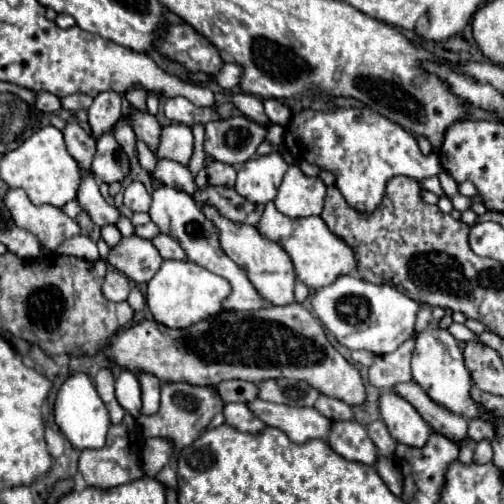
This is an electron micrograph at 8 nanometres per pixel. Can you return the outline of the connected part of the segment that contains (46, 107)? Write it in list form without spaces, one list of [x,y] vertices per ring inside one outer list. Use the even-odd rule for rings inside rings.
[[[38,93],[36,107],[38,107],[42,113],[54,113],[54,111],[58,111],[62,105],[60,105],[60,99],[58,99],[56,95],[50,95],[50,93]]]

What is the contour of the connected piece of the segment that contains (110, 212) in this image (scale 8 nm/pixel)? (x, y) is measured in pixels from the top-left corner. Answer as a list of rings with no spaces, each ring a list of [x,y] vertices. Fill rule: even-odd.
[[[82,175],[82,183],[78,189],[78,203],[92,217],[96,225],[116,225],[120,219],[120,211],[106,203],[98,191],[98,181],[92,175]]]

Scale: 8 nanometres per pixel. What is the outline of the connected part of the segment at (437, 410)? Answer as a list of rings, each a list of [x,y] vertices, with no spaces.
[[[414,381],[400,383],[400,385],[394,385],[392,391],[396,395],[404,397],[434,431],[448,437],[450,441],[456,441],[456,445],[460,445],[468,437],[468,419],[454,415],[454,413],[446,411],[444,407],[436,405],[418,383],[414,383]]]

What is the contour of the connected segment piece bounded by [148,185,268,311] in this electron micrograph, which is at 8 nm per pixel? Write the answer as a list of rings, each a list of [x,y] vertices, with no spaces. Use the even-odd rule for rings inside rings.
[[[162,185],[162,187],[158,187],[158,189],[152,191],[152,197],[154,197],[154,201],[152,201],[152,207],[150,207],[148,213],[150,213],[152,221],[160,227],[160,231],[166,233],[166,235],[170,235],[172,239],[176,239],[182,245],[182,249],[188,255],[188,261],[198,263],[198,265],[206,267],[208,271],[212,271],[216,275],[222,275],[224,279],[230,281],[232,293],[224,301],[224,309],[228,309],[228,311],[252,311],[252,309],[262,309],[262,307],[268,305],[260,297],[260,293],[256,293],[256,289],[248,281],[246,273],[232,259],[228,259],[220,251],[216,227],[200,213],[200,207],[196,205],[196,201],[192,197],[188,197],[188,193],[184,193],[180,189],[172,189],[168,185]]]

